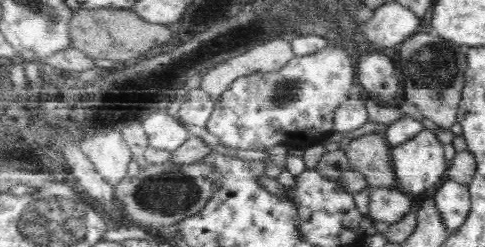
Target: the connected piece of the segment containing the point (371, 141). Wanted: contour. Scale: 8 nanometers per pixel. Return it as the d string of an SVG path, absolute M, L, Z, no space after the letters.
M371 133L351 140L345 146L344 151L350 161L351 168L363 174L367 184L371 189L374 189L395 187L396 185L396 177L394 177L394 169L390 160L391 147L382 133Z

